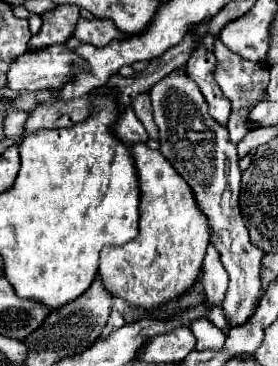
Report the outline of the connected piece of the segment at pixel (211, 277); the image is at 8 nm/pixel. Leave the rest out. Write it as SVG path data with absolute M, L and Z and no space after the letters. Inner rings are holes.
M208 245L208 253L204 259L204 267L202 267L202 283L206 289L206 297L210 301L210 321L222 329L226 335L230 329L226 329L226 317L222 313L222 301L224 301L224 293L228 289L228 273L220 263L220 255L218 251Z

